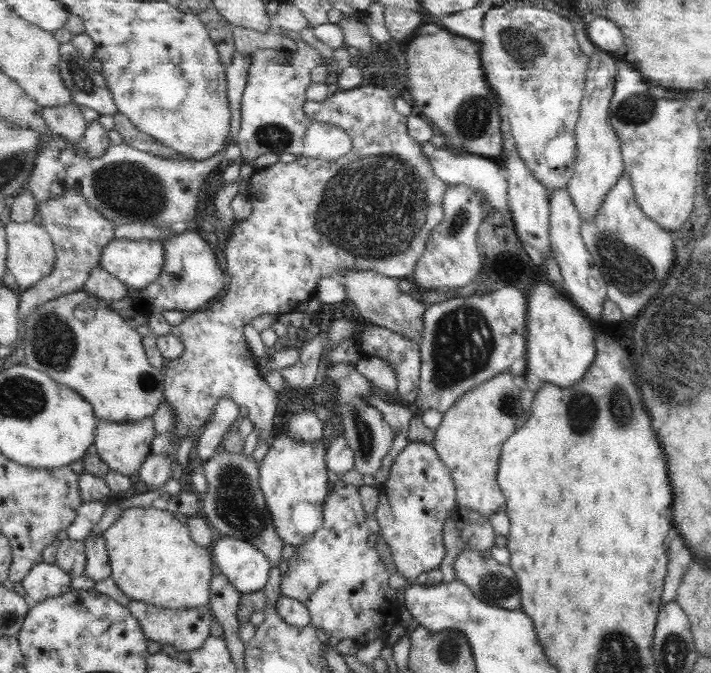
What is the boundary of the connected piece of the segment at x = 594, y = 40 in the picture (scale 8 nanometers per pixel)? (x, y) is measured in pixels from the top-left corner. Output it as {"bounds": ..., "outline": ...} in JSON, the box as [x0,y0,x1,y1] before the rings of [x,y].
{"bounds":[585,16,625,54],"outline":[[[601,16],[591,18],[585,24],[585,32],[589,41],[596,48],[605,50],[605,52],[617,52],[617,54],[625,52],[619,28],[615,24],[611,24],[606,18],[601,18]]]}

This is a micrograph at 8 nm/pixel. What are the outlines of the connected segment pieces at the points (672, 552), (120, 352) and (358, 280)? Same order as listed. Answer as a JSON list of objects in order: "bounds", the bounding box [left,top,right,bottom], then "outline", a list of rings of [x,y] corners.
[{"bounds":[661,538,691,603],"outline":[[[673,538],[670,541],[666,555],[666,573],[662,584],[661,603],[668,603],[676,599],[676,590],[681,577],[684,575],[686,566],[691,562],[691,554],[679,538]]]},{"bounds":[23,289,166,424],"outline":[[[82,289],[77,292],[72,292],[71,294],[64,294],[38,306],[38,309],[28,314],[28,318],[26,319],[27,338],[23,340],[24,350],[27,350],[27,356],[25,356],[27,362],[25,362],[25,365],[31,366],[36,370],[44,371],[48,376],[51,376],[53,380],[57,380],[57,383],[69,386],[69,388],[73,388],[75,391],[79,390],[79,394],[85,394],[85,398],[93,405],[97,419],[115,423],[132,422],[133,424],[143,419],[152,418],[155,412],[159,410],[161,404],[163,404],[163,401],[166,400],[164,396],[164,386],[166,385],[164,382],[165,374],[164,371],[157,370],[157,368],[149,362],[148,352],[144,345],[144,336],[141,336],[141,334],[135,330],[135,326],[132,322],[122,318],[117,312],[111,310],[109,303],[109,301],[95,297]]]},{"bounds":[337,270,425,344],"outline":[[[352,270],[337,278],[345,288],[347,302],[358,309],[360,314],[372,324],[384,326],[399,334],[412,338],[420,344],[425,330],[425,303],[399,289],[399,279],[391,278],[375,271]]]}]

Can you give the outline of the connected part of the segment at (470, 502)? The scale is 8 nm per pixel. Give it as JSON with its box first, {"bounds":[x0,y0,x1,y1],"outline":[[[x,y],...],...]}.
{"bounds":[433,372,523,518],"outline":[[[509,372],[497,374],[488,381],[481,382],[475,389],[465,393],[461,402],[456,402],[447,412],[438,428],[435,429],[433,445],[440,453],[441,460],[452,470],[453,480],[456,486],[457,507],[474,510],[485,518],[491,516],[495,510],[499,510],[501,504],[505,504],[496,483],[501,445],[509,434],[516,433],[515,420],[523,416],[521,404],[519,404],[519,390],[513,384],[512,375]]]}

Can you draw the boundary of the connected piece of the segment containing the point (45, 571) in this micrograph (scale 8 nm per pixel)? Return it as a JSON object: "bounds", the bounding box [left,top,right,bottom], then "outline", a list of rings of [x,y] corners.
{"bounds":[21,563,72,603],"outline":[[[56,563],[38,564],[21,582],[33,603],[61,596],[72,590],[72,575]]]}

